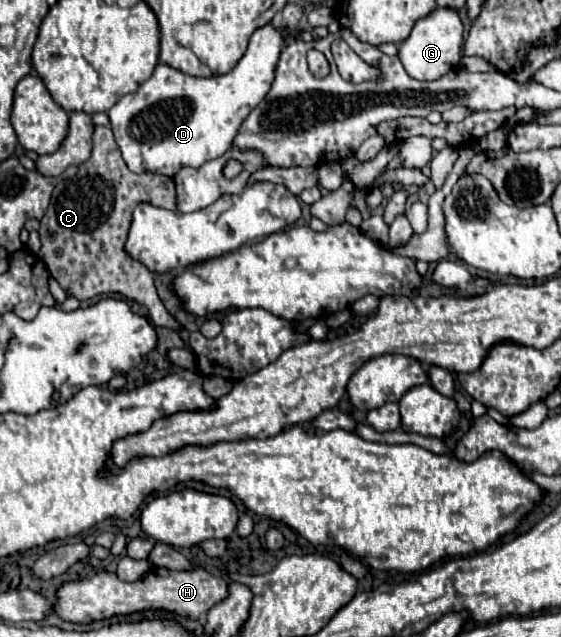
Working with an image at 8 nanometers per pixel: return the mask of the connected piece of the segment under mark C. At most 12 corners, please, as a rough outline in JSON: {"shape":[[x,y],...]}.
{"shape":[[110,127],[54,187],[38,259],[66,295],[120,293],[178,329],[124,253],[134,207],[176,209],[174,181],[132,173]]}

